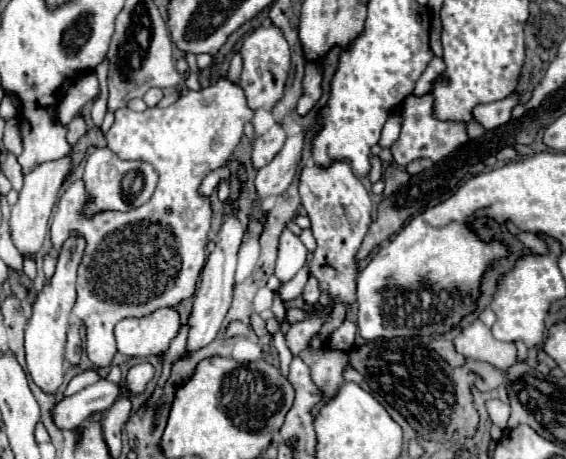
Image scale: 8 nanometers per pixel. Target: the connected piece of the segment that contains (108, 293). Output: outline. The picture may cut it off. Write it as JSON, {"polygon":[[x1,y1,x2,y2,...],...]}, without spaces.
{"polygon":[[218,77,214,85,208,85,200,91,192,91,182,95,176,103,166,109,146,109,142,113,130,109,118,109,114,125,106,133,108,149,112,149,118,157,128,161,146,161,152,163,160,175,154,197,138,209,132,211,100,211,98,215,88,217,84,213,86,207,86,191,80,191,80,179,66,185,56,215,50,225,54,255,60,251,60,245,68,237,70,231,78,231,86,237,86,251,78,269,78,299,72,313,84,321,86,325,86,353,92,365,106,367,116,355,116,339,114,325,124,317,144,317,160,307,176,307,182,299,194,295,198,275,206,261,206,243,210,231,210,199,198,195,200,181,210,173,228,163,234,147,240,143,244,135,244,125,250,121,254,111,250,111,246,103,246,95,238,83,232,83,228,77]]}

